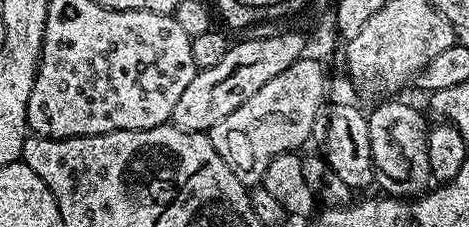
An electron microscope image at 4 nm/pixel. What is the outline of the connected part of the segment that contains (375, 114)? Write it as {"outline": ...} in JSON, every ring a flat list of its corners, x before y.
{"outline":[[382,100,374,111,369,111,368,140,372,148,372,164,376,175,376,186,383,195,391,198,413,200,429,191,432,186,430,177,430,157,426,131,428,121,414,106,398,100]]}

